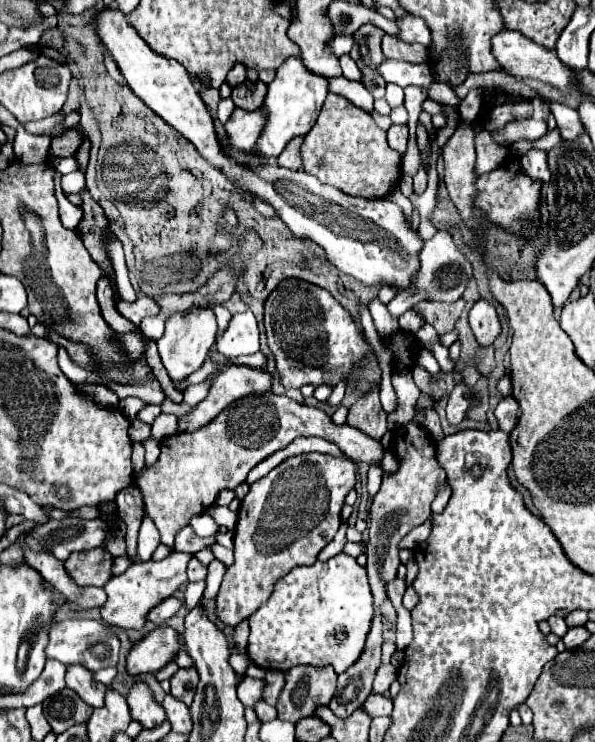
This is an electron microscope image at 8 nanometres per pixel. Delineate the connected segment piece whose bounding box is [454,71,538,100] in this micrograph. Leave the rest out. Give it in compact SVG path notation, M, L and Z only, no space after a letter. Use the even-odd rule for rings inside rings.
M489 71L482 74L470 74L467 79L454 89L460 100L463 100L472 88L497 87L504 92L520 97L538 99L538 93L532 91L524 81L516 79L503 71Z

